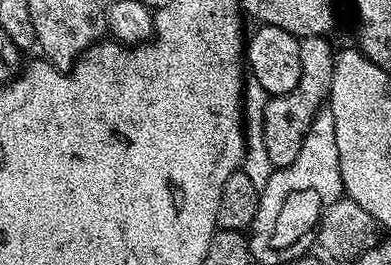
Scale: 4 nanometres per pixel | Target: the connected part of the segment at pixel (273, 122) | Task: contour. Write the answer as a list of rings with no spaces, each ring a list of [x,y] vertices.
[[[326,36],[301,39],[300,80],[296,88],[287,94],[273,95],[262,110],[262,150],[271,167],[287,166],[296,160],[300,144],[304,144],[304,136],[308,136],[308,128],[312,128],[312,120],[327,105],[336,53],[335,47],[330,47],[330,41]]]

